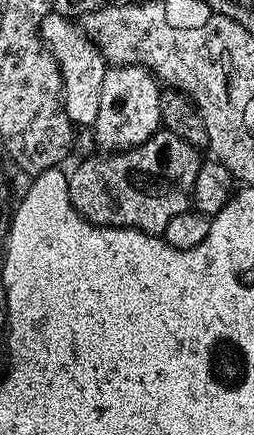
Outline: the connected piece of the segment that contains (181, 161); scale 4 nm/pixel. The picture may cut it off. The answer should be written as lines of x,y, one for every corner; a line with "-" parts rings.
159,129
138,147
96,154
67,175
73,207
94,227
130,227
149,235
161,235
171,217
190,210
193,183
203,156
187,140

